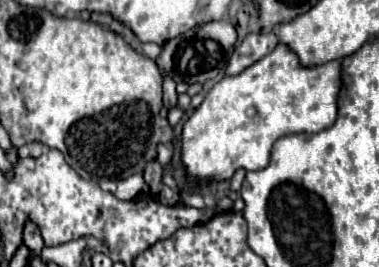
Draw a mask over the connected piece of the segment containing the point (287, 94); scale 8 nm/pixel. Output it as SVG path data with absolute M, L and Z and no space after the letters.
M278 45L270 55L250 65L236 77L224 77L206 95L204 103L188 117L182 129L182 155L180 161L190 181L208 185L212 181L228 181L238 169L254 171L270 163L270 149L278 137L290 133L318 133L336 119L336 97L340 91L340 63L330 61L314 69L302 67L296 55Z

